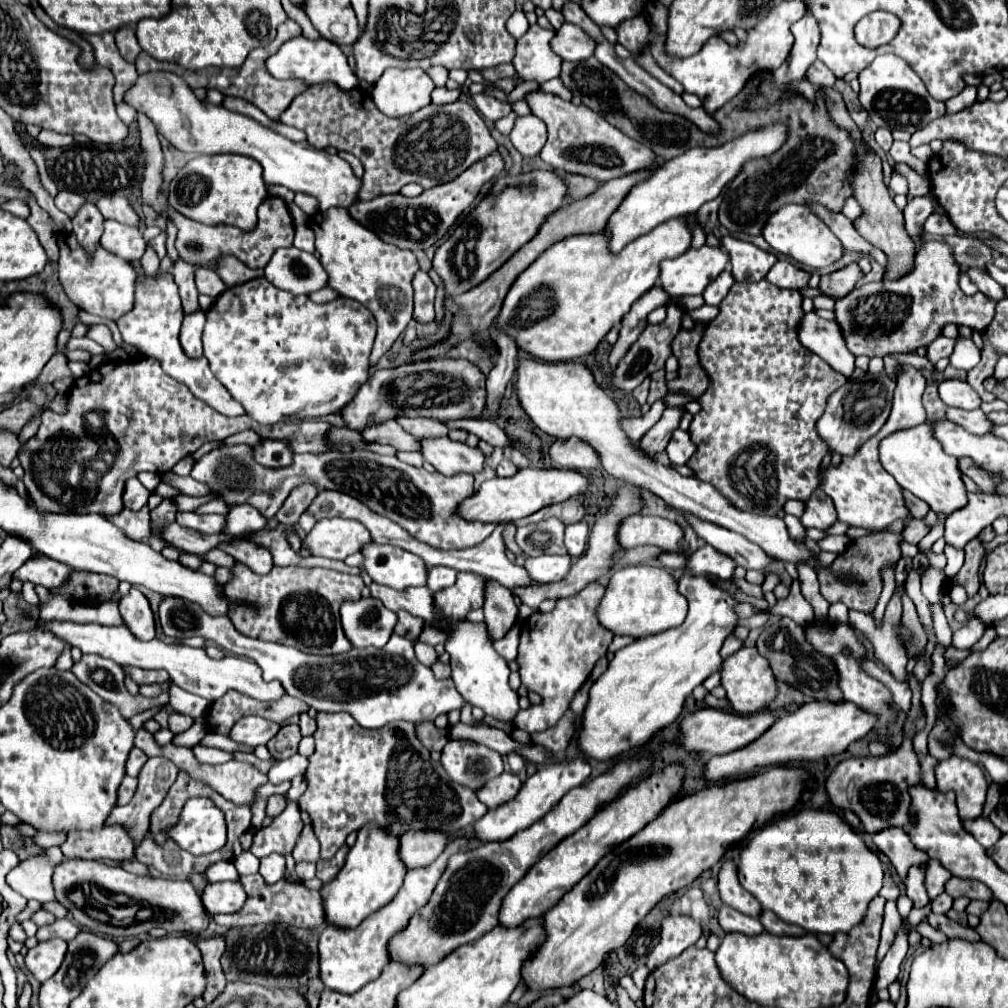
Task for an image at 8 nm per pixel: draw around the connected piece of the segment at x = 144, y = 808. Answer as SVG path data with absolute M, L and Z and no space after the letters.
M149 757L138 775L138 787L135 797L131 799L129 805L115 806L115 809L111 811L111 815L107 817L105 824L127 825L127 833L131 833L131 839L135 841L135 847L137 847L143 841L143 835L149 829L149 815L151 815L151 811L157 805L161 805L161 801L165 799L169 787L175 783L177 773L179 773L179 769L175 769L175 763L167 761L167 757Z

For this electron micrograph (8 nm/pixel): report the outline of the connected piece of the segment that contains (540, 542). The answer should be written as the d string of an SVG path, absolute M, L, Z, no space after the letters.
M551 517L537 525L519 527L515 541L525 551L527 557L565 555L567 549L563 545L563 531L565 531L565 525L559 519Z

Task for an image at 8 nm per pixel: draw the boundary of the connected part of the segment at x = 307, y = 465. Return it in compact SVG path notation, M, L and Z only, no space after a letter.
M219 445L211 451L211 461L197 461L191 477L211 487L217 499L223 499L227 507L249 503L271 519L291 493L301 483L321 485L321 489L333 489L347 493L371 511L399 523L415 539L429 543L437 549L467 549L483 543L495 529L495 525L479 521L463 521L455 517L455 507L473 493L473 475L459 473L455 477L443 477L441 473L429 473L423 467L413 467L397 457L381 457L369 451L327 451L327 453L303 453L295 455L293 463L285 469L263 469L251 453L251 445Z

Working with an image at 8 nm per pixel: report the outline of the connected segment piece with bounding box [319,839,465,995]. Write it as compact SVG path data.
M465 839L449 841L447 849L431 865L407 871L405 883L399 889L399 893L395 895L395 899L389 905L385 905L383 909L379 909L379 913L373 913L371 917L367 917L359 927L339 929L339 927L327 925L323 929L323 933L319 937L319 977L325 985L325 989L351 995L381 975L381 969L389 963L387 941L397 931L401 931L407 925L407 921L411 919L411 915L429 901L429 897L437 885L437 879L441 877L445 865L447 865L447 859L453 853L457 853L461 849L461 845L465 845Z

